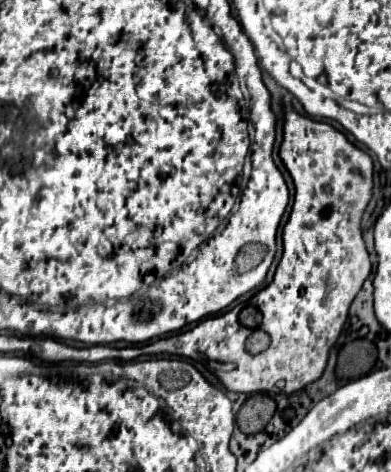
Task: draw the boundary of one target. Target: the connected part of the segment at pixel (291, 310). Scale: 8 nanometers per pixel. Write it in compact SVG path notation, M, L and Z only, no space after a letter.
M284 109L284 137L280 143L280 151L278 151L284 167L288 169L288 173L294 179L294 205L292 205L292 213L282 229L282 243L284 243L284 253L282 259L278 263L276 275L274 279L260 289L250 301L248 305L256 307L262 315L260 321L260 329L264 329L270 337L272 343L266 351L262 351L260 355L250 355L244 347L246 337L250 335L252 330L246 325L242 325L240 321L240 307L230 309L228 313L220 315L220 317L210 317L202 323L198 323L194 329L178 333L178 335L170 335L146 345L132 345L132 347L124 347L122 349L112 348L106 345L98 345L92 347L84 347L83 349L72 349L56 339L38 339L38 347L40 353L38 357L44 361L88 361L88 363L98 363L98 361L120 360L132 361L140 355L178 355L178 357L188 357L188 359L196 359L196 361L204 361L204 365L208 367L208 371L212 371L222 385L228 391L238 391L238 393L286 393L292 395L300 389L304 389L306 385L310 385L312 381L316 381L326 367L328 361L328 353L332 349L332 345L336 343L340 331L343 331L346 321L349 317L350 303L356 297L356 293L362 289L362 283L366 281L366 277L370 275L370 257L362 239L362 213L372 197L372 159L368 153L364 153L362 149L354 147L340 131L336 131L334 127L324 127L314 123L314 119L308 119L304 115L298 115L296 111L288 111Z

